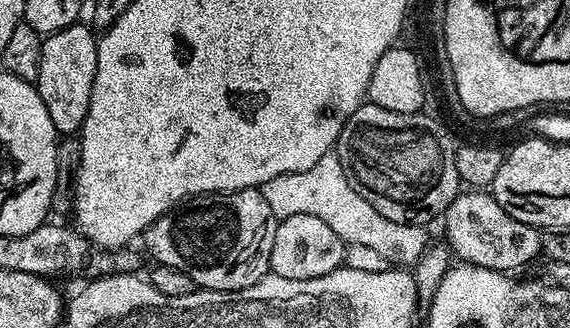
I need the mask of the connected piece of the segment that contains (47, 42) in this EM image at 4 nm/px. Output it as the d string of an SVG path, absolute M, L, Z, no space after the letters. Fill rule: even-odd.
M84 22L50 32L42 39L35 87L39 98L43 98L43 106L47 106L47 114L51 114L51 122L55 122L55 130L62 137L69 138L80 133L89 116L91 86L97 69L97 42L95 32L93 36Z

